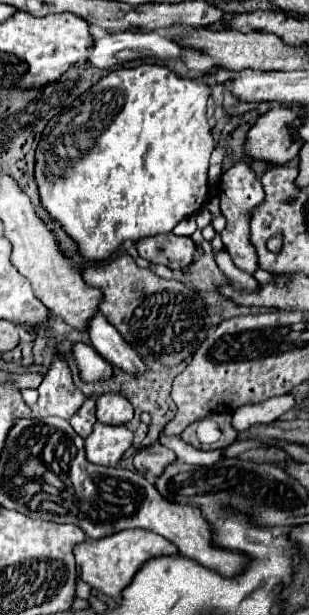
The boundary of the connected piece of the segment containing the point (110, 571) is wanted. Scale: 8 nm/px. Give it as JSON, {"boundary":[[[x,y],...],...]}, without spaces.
{"boundary":[[[126,529],[122,533],[104,537],[102,541],[86,539],[74,547],[74,557],[76,557],[78,571],[80,571],[80,579],[112,599],[120,599],[122,589],[130,585],[134,573],[148,559],[160,557],[160,555],[176,555],[176,553],[178,549],[170,541],[166,541],[164,537],[158,537],[158,533],[150,533],[144,529]]]}

